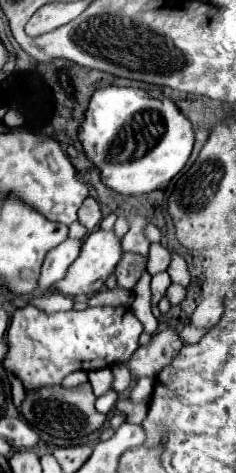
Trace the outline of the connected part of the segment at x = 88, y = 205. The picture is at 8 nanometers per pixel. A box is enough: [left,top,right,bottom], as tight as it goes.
[78,198,102,232]

